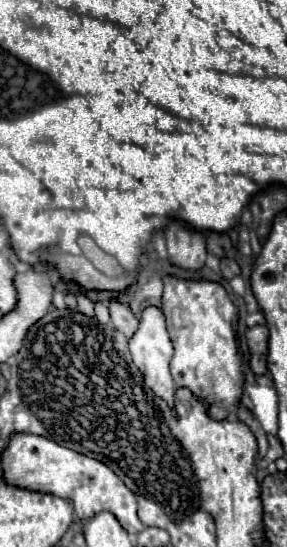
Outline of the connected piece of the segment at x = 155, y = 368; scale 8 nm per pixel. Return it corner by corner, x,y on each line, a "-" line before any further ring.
147,306
139,316
139,328
129,338
129,350
133,356
133,362
145,376
145,384
163,400
167,400
169,406
173,406
173,394
175,394
175,382
169,372
169,362
173,356
173,346
169,340
169,332
165,328
165,316
157,306

